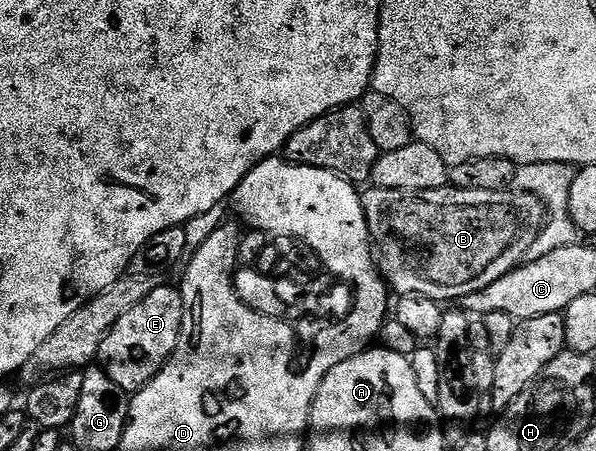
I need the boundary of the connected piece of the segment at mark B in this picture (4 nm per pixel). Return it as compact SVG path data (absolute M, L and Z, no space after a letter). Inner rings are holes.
M445 186L439 190L429 190L428 192L420 192L413 194L412 192L400 192L399 190L389 190L388 188L370 188L362 194L362 207L364 208L364 216L366 223L370 229L370 241L373 249L376 251L376 261L378 263L378 273L386 280L387 287L395 295L419 294L420 296L428 296L432 300L443 304L450 304L455 300L467 298L472 292L480 292L488 284L492 284L498 279L500 273L507 274L521 266L527 261L532 244L536 244L536 240L542 234L542 227L547 223L547 206L536 195L529 194L527 191L508 189L497 190L496 192L472 192L471 190L460 190L456 186ZM502 258L502 267L497 266L497 262Z

